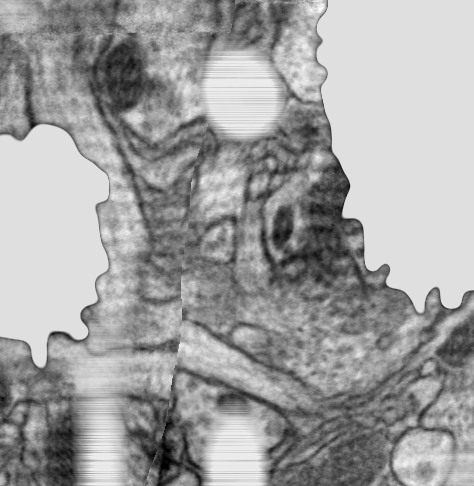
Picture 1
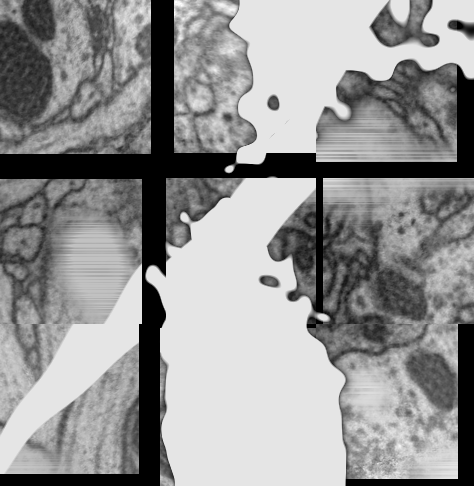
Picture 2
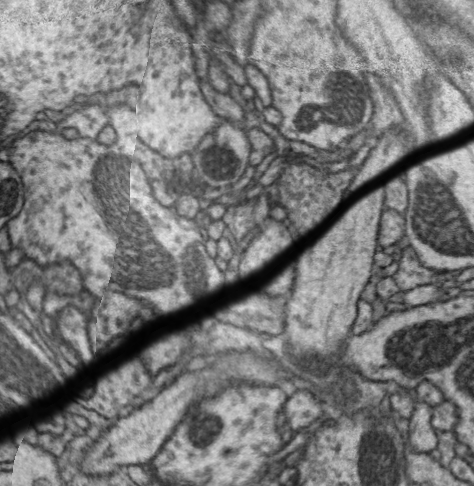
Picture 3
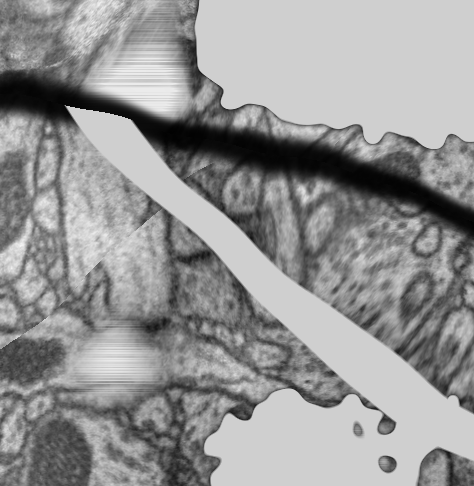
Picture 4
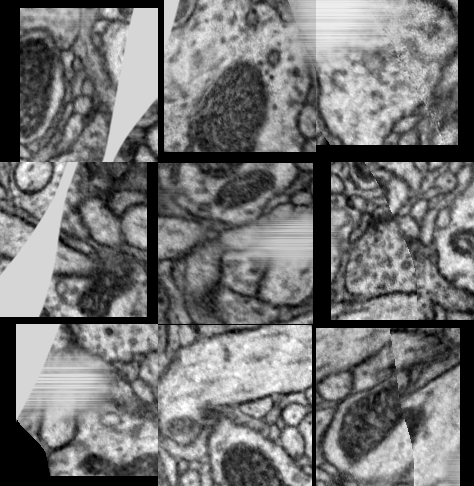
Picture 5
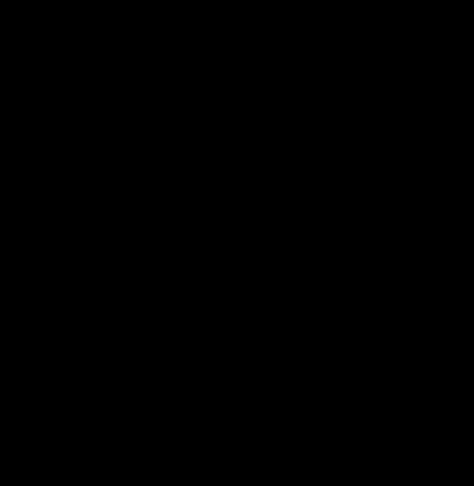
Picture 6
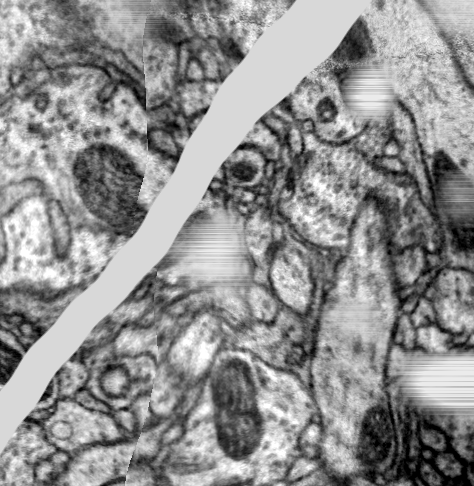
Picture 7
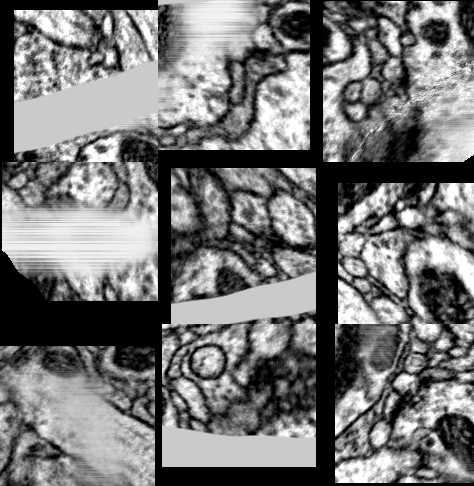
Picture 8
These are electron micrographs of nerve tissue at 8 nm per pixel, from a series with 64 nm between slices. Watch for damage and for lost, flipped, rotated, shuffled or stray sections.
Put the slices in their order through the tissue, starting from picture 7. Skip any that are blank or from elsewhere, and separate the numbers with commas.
7, 8, 5, 3, 4, 1, 2

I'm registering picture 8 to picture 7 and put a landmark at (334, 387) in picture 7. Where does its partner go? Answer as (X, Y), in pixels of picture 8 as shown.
(46, 412)

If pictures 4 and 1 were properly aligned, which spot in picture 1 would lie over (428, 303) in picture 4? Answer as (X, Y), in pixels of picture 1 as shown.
(384, 375)

